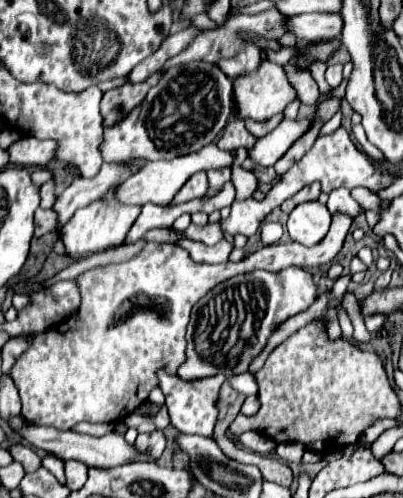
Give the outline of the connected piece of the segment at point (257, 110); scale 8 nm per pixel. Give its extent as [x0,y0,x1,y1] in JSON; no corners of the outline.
[234,61,298,121]

